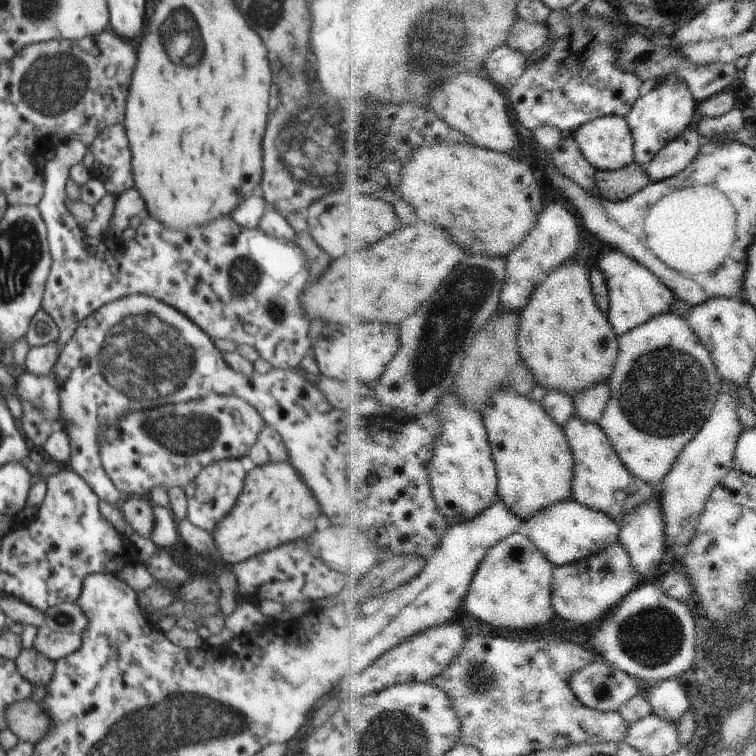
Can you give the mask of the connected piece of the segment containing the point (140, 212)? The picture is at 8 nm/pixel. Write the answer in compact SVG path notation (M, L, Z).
M133 187L131 190L117 196L112 217L110 218L110 232L121 238L129 227L130 219L134 216L143 216L146 208L142 196Z

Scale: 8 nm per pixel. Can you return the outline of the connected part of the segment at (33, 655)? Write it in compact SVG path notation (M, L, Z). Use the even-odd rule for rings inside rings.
M34 648L22 649L15 660L18 673L32 684L32 687L46 687L53 678L55 662L38 653Z

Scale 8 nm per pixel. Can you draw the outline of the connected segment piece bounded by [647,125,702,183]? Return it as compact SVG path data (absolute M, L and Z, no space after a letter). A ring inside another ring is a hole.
M695 126L688 128L680 138L670 142L665 150L652 162L647 170L653 183L669 180L681 174L700 154L702 150L702 134Z

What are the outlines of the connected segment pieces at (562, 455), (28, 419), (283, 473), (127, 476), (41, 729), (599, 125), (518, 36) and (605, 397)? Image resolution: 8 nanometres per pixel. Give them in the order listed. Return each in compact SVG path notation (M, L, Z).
M500 390L490 406L486 408L485 420L489 431L490 443L493 447L494 459L497 463L499 477L500 500L506 500L506 506L514 510L522 521L528 522L534 514L546 510L548 506L554 506L558 502L574 500L574 488L577 478L577 463L574 448L570 444L568 434L564 426L546 410L544 401L535 402L530 396L522 396L515 390Z
M56 366L46 376L25 372L17 378L16 392L24 412L22 428L29 441L42 450L48 436L57 430L62 421Z
M289 461L256 465L246 474L243 490L234 507L216 524L216 528L211 534L214 537L217 558L226 564L246 562L258 554L266 553L284 544L306 539L306 536L310 536L314 530L314 522L324 520L324 518L318 518L320 510L322 508L318 500Z
M209 393L190 402L172 402L170 405L151 407L150 410L134 410L132 414L122 416L104 430L98 452L104 471L124 497L150 497L153 488L160 484L168 491L174 486L185 488L206 466L228 458L248 456L264 426L265 422L257 414L256 408L246 400L234 395Z
M27 699L10 704L5 711L7 728L19 739L36 744L51 728L51 719L40 702Z
M624 116L598 118L582 126L575 138L584 156L600 171L620 171L636 162L636 140Z
M520 19L510 34L508 45L515 50L522 50L525 54L534 54L548 42L550 29L547 23L529 22Z
M610 382L594 384L590 390L582 390L575 398L576 415L586 422L602 422L604 414L612 400L612 386Z

